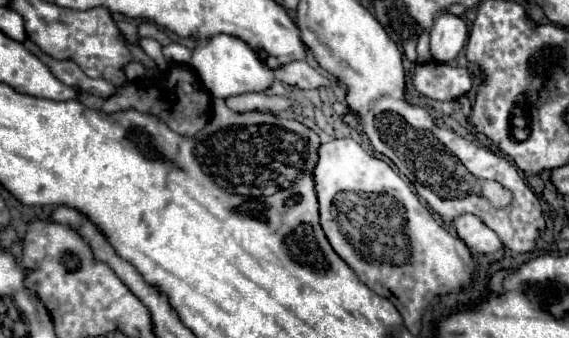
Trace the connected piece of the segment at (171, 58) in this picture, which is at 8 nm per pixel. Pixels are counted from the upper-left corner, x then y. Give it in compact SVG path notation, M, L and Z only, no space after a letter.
M167 44L167 46L163 46L163 56L165 56L165 60L169 64L185 66L189 62L189 58L191 58L191 50L181 46L181 44Z

